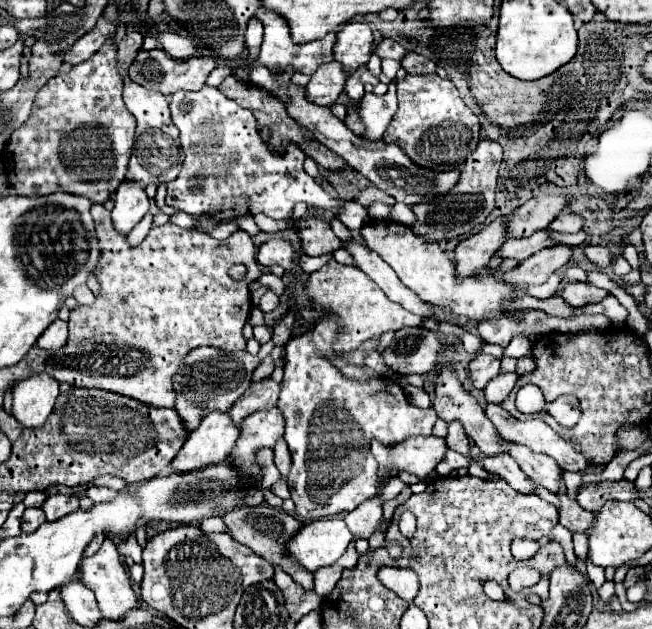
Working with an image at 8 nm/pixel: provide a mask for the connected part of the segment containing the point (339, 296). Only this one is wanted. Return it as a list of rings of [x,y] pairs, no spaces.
[[[330,258],[320,270],[312,272],[306,284],[306,294],[312,300],[312,308],[318,312],[338,316],[340,332],[334,342],[334,352],[348,354],[362,346],[372,336],[380,336],[382,332],[396,332],[404,326],[420,326],[422,318],[406,312],[400,304],[386,298],[386,294],[374,284],[360,268],[342,266],[334,258]]]

